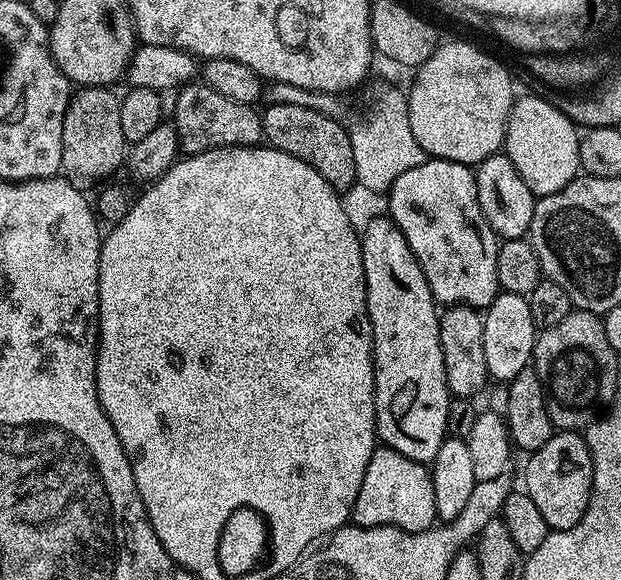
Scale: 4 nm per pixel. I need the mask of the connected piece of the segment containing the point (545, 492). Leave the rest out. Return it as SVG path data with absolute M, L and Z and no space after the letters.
M557 430L541 449L532 453L525 464L524 491L535 502L550 530L575 526L589 509L593 493L593 459L584 435L577 430Z

